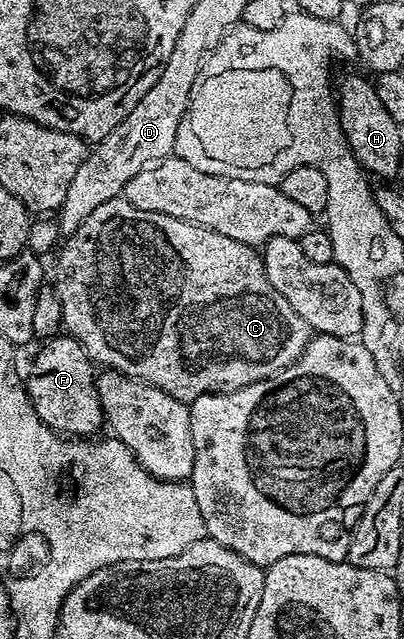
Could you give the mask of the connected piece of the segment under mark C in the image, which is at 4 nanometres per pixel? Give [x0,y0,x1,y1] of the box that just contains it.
[56,197,312,405]

